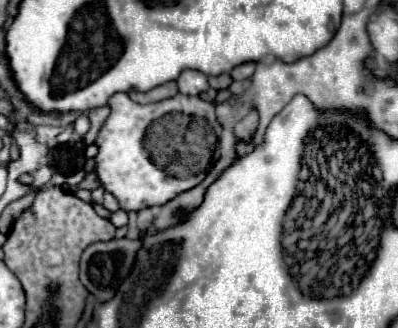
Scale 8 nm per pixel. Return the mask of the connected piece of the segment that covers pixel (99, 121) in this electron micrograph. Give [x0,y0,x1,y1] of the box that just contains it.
[85,107,111,145]

